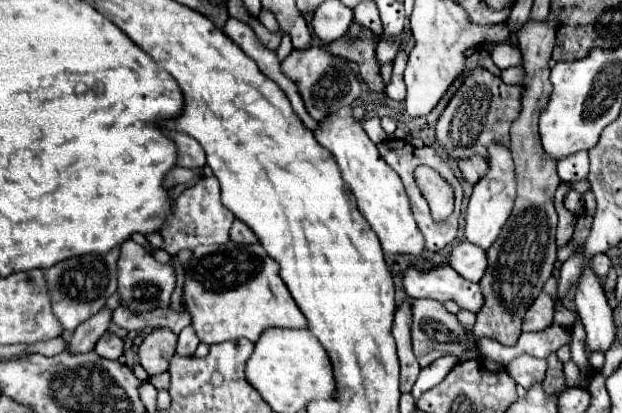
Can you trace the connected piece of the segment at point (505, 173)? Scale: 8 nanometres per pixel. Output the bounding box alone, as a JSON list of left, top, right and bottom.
[464,144,516,250]

